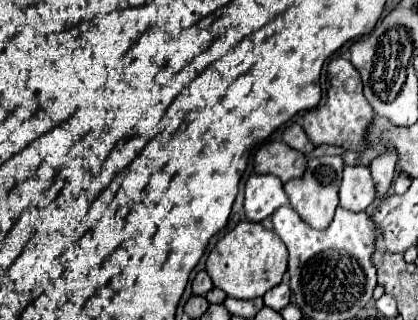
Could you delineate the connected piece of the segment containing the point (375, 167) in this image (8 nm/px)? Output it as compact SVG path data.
M394 149L378 155L372 163L370 163L370 171L372 171L372 177L376 181L376 193L378 197L386 195L388 187L390 187L390 181L394 177L394 169L396 169L396 159L398 159L398 153Z

